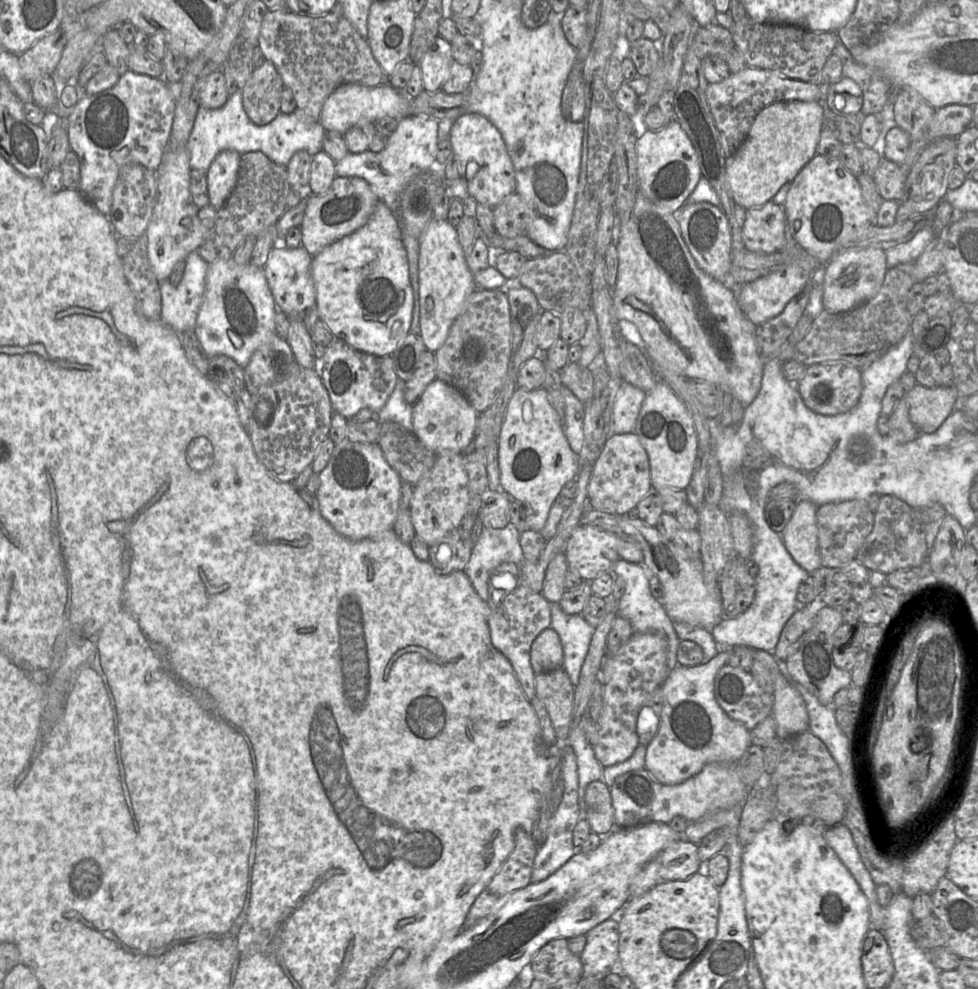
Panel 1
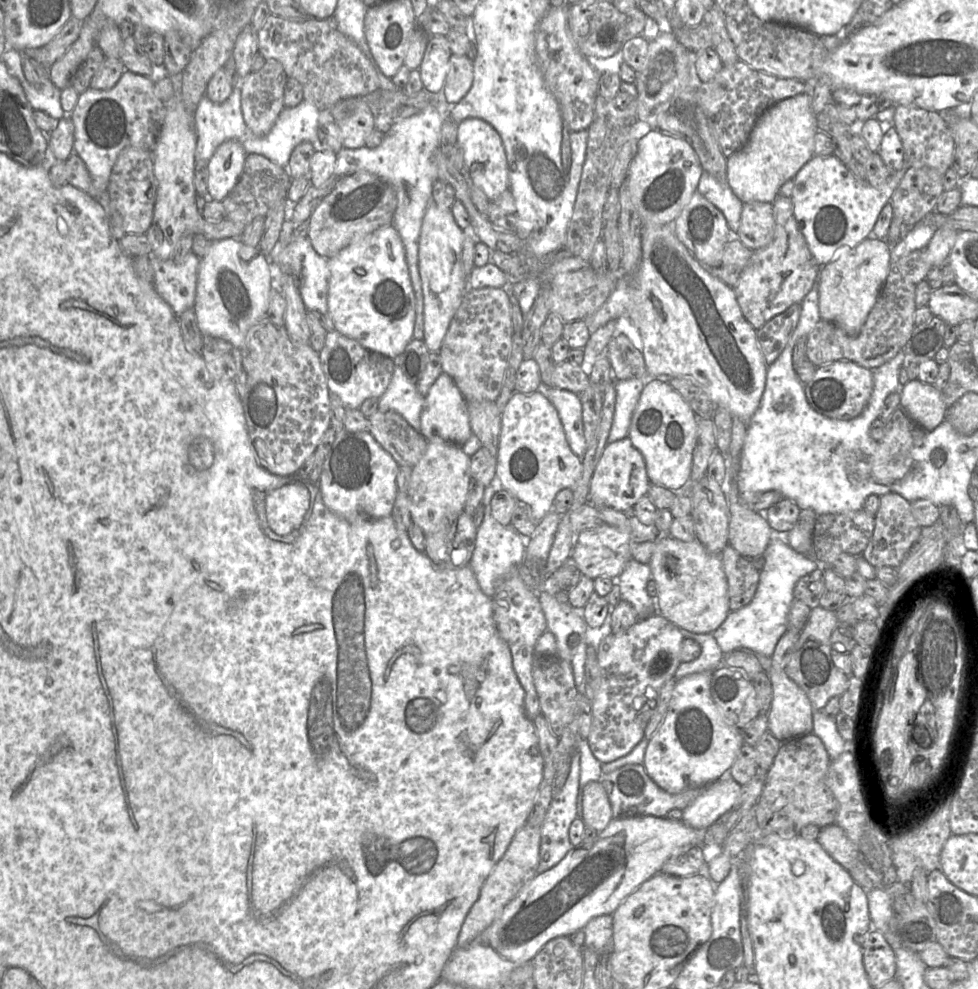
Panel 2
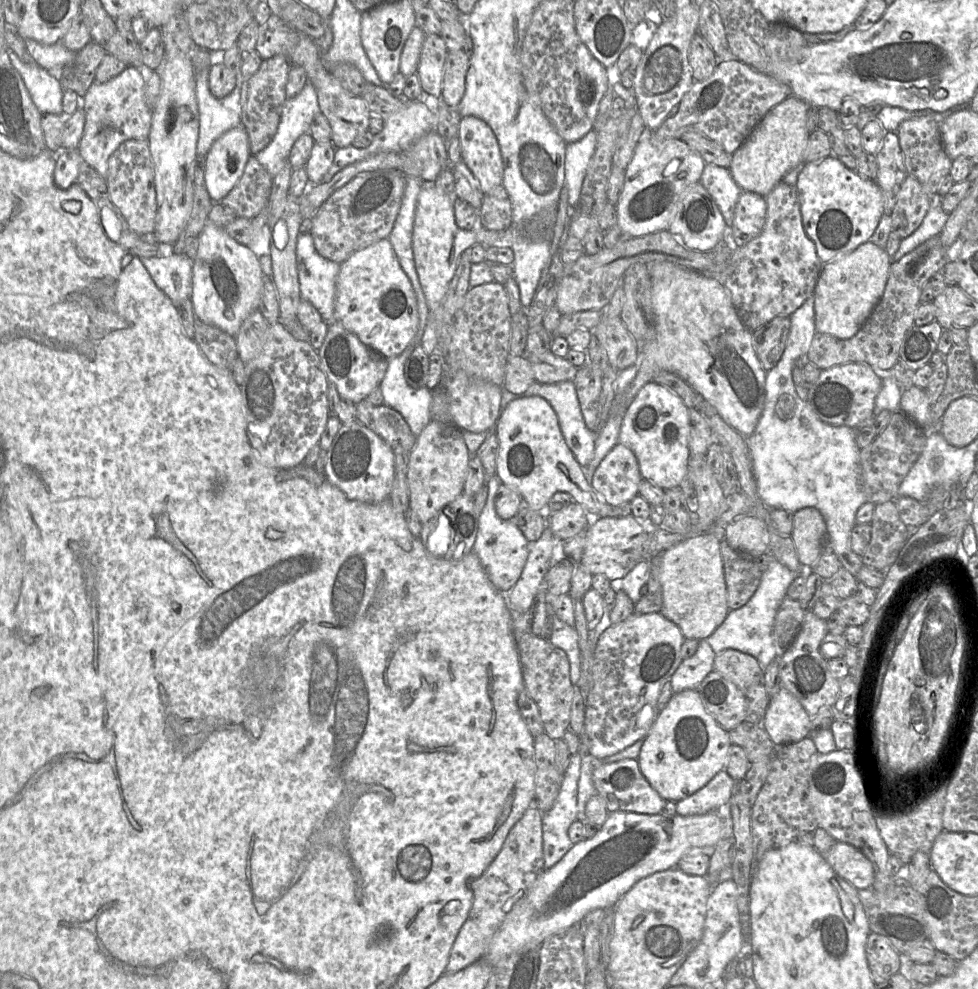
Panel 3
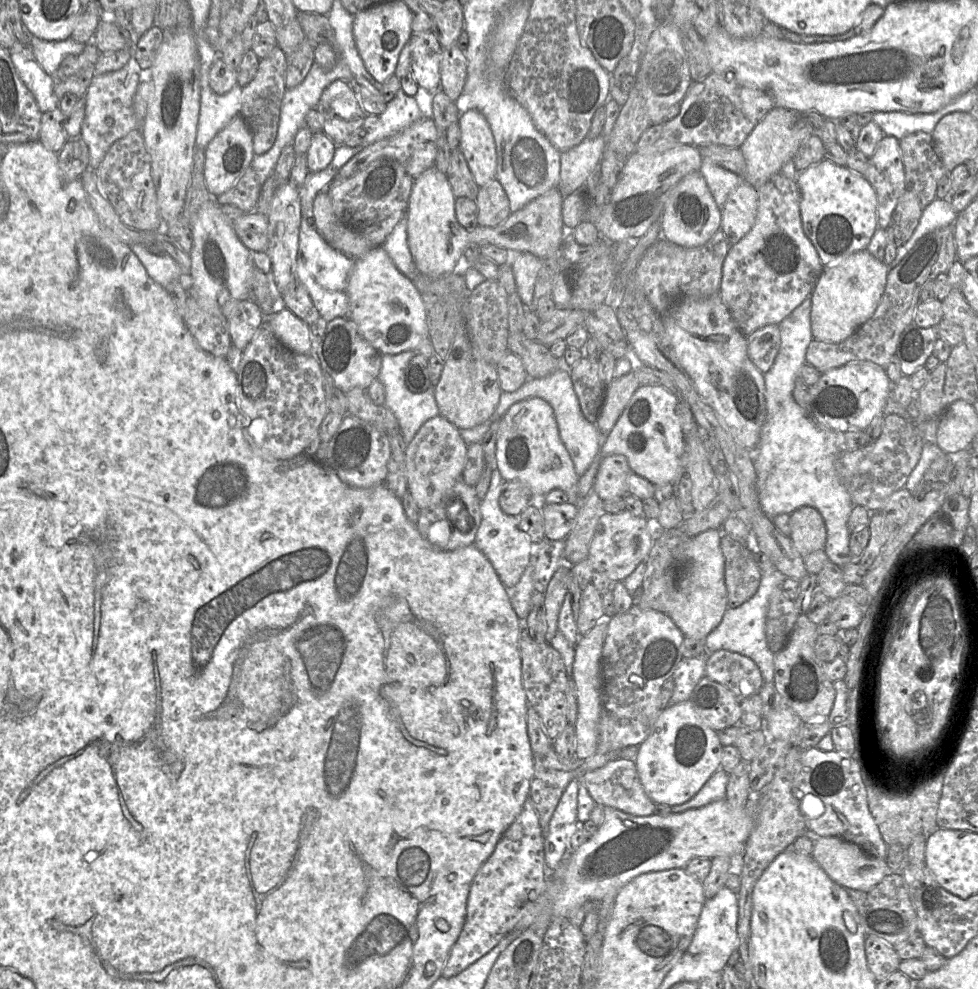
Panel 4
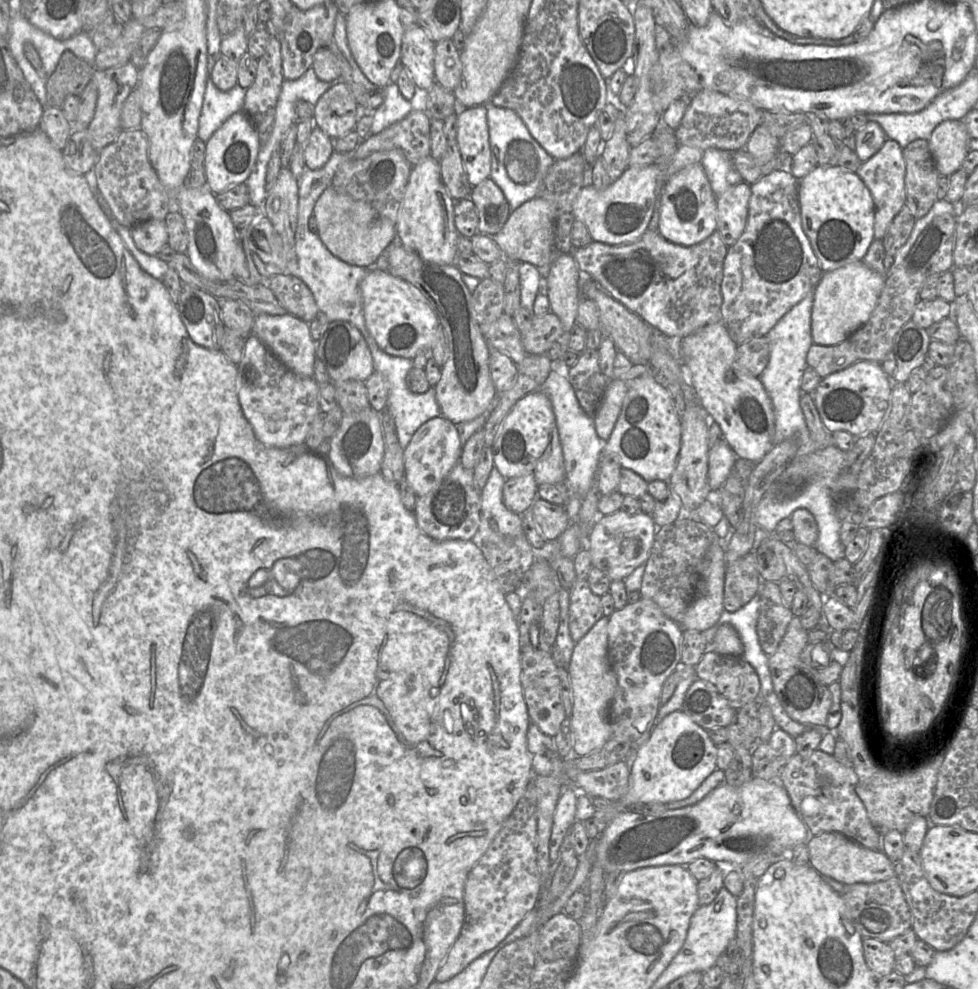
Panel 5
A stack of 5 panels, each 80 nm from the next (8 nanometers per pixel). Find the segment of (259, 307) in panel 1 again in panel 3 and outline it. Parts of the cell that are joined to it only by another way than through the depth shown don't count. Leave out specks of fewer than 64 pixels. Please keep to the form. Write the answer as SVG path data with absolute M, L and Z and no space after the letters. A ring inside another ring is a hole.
M208 220L199 236L193 264L191 298L197 318L235 337L243 321L259 309L263 279L259 257L247 245L229 236L223 227Z

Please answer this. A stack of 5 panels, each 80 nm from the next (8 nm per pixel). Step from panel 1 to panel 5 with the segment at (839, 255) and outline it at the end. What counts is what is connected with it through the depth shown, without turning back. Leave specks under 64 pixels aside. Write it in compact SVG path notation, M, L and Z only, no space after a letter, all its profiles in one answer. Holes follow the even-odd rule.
M863 260L824 272L814 288L811 333L814 344L833 346L845 341L871 317L886 278L870 269Z

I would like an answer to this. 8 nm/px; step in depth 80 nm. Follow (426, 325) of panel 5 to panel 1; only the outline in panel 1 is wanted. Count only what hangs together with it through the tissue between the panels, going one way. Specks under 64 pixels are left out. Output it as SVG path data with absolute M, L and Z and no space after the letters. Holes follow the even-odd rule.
M378 199L368 221L361 228L335 241L323 249L320 253L313 256L311 262L311 275L315 285L316 305L319 319L328 326L335 338L344 341L352 348L377 356L391 356L399 342L410 332L414 297L409 276L407 252L402 241L400 221L382 200Z

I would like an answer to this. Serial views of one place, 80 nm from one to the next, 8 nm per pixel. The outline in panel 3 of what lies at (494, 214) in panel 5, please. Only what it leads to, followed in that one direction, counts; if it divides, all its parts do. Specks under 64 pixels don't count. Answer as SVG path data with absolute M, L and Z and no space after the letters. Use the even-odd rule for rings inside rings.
M502 185L484 194L479 209L479 225L489 230L506 230L513 225L508 193Z

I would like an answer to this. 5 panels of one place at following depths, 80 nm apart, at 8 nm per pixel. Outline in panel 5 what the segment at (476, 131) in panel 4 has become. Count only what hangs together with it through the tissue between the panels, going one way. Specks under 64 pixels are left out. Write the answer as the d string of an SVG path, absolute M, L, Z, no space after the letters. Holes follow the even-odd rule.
M485 105L461 111L456 140L471 186L490 178L491 149Z

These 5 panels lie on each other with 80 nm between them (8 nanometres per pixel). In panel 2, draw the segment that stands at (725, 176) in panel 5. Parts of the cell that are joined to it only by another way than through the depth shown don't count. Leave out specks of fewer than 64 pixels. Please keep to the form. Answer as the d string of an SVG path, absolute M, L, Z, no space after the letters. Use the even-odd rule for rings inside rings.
M703 171L698 182L697 192L722 212L730 230L737 231L743 202L734 194L726 181L719 180Z

